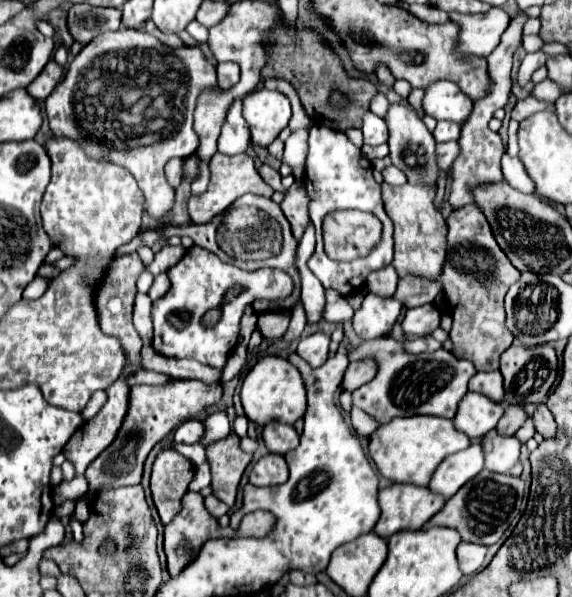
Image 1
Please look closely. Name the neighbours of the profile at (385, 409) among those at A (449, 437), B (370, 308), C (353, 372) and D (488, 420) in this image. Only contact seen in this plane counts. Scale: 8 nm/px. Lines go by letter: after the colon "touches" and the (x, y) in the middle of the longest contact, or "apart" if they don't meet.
A: touches (416, 415)
B: touches (376, 337)
C: touches (373, 376)
D: touches (459, 404)

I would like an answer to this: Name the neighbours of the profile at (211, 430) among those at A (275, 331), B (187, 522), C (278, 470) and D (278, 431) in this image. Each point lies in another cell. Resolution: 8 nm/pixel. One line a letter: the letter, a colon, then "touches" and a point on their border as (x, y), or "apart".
A: apart
B: apart
C: apart
D: apart

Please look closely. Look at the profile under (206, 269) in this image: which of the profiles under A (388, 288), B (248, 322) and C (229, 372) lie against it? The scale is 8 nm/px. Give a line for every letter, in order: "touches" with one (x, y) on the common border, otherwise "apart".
A: apart
B: touches (239, 323)
C: touches (228, 357)

